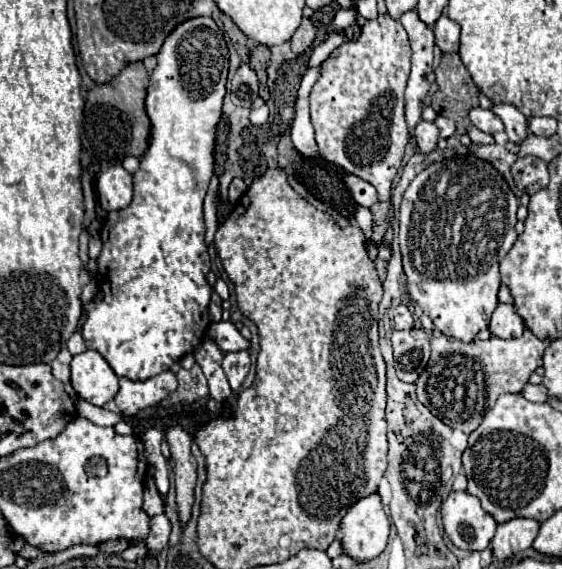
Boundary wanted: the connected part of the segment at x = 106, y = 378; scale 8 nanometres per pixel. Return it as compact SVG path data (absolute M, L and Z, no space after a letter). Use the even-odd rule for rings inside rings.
M85 351L71 361L71 385L91 405L103 407L119 389L119 377L97 351Z

